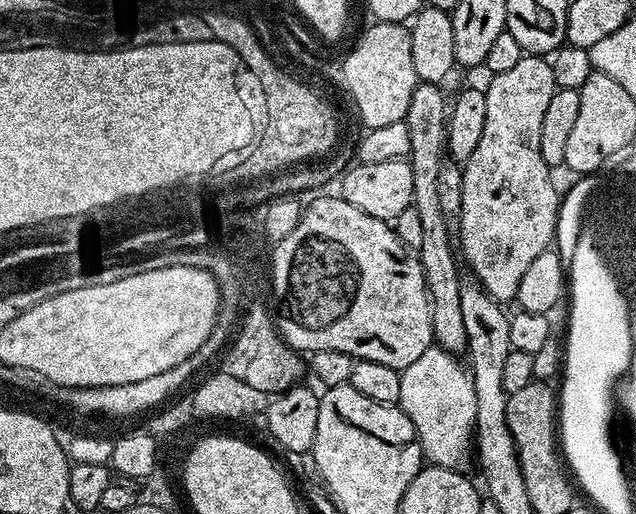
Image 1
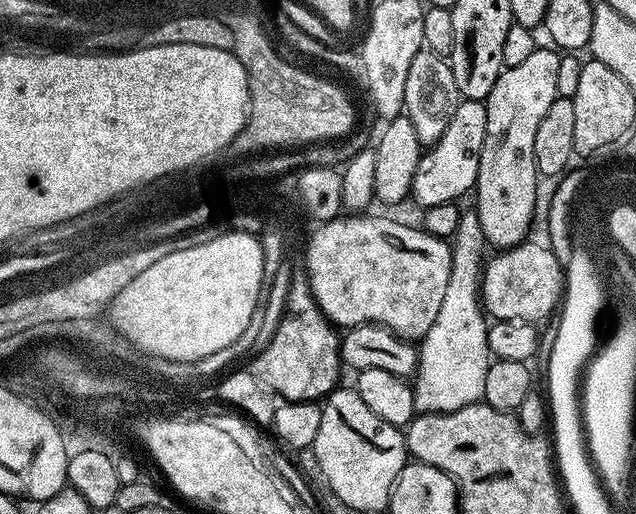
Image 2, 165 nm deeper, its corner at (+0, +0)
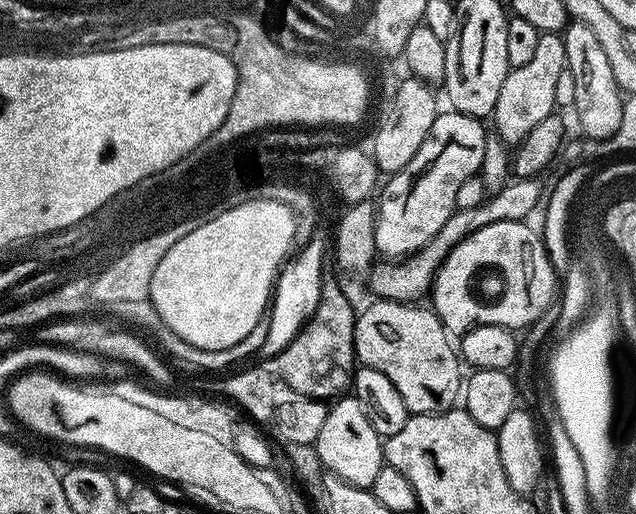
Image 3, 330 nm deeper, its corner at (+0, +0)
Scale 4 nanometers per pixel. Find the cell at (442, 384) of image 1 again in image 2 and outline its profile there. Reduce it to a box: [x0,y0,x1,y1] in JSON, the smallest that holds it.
[412,210,493,413]

